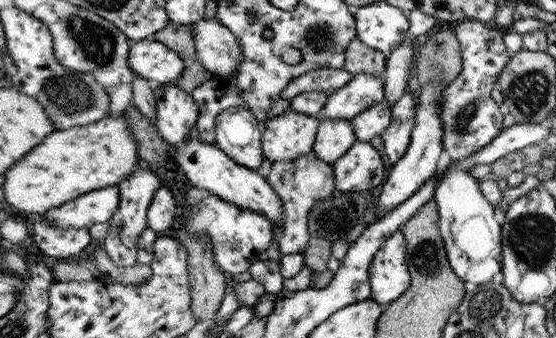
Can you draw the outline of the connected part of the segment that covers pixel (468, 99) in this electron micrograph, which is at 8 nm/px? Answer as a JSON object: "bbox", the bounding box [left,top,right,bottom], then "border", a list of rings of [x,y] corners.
{"bbox":[440,21,508,160],"border":[[[461,21],[453,30],[460,42],[462,68],[456,80],[442,91],[440,118],[445,131],[442,138],[444,150],[456,160],[470,157],[500,136],[502,112],[490,92],[505,69],[508,52],[502,44],[502,34],[492,27],[486,28],[480,21]]]}

